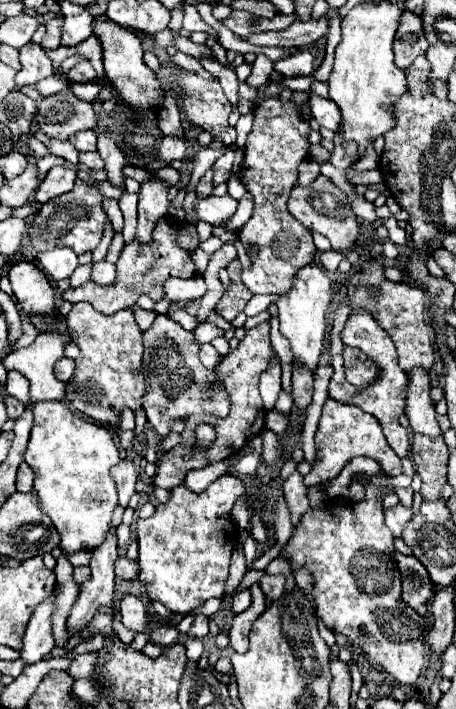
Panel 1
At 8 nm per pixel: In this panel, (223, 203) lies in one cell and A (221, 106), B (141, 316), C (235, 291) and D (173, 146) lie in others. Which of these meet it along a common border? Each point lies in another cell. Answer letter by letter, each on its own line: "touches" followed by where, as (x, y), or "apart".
A: apart
B: apart
C: apart
D: apart

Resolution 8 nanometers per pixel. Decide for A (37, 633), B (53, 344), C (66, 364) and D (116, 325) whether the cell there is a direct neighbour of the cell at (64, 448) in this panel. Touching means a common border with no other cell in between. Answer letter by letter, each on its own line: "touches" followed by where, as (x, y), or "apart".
A: touches (51, 620)
B: touches (29, 388)
C: apart
D: touches (93, 420)

